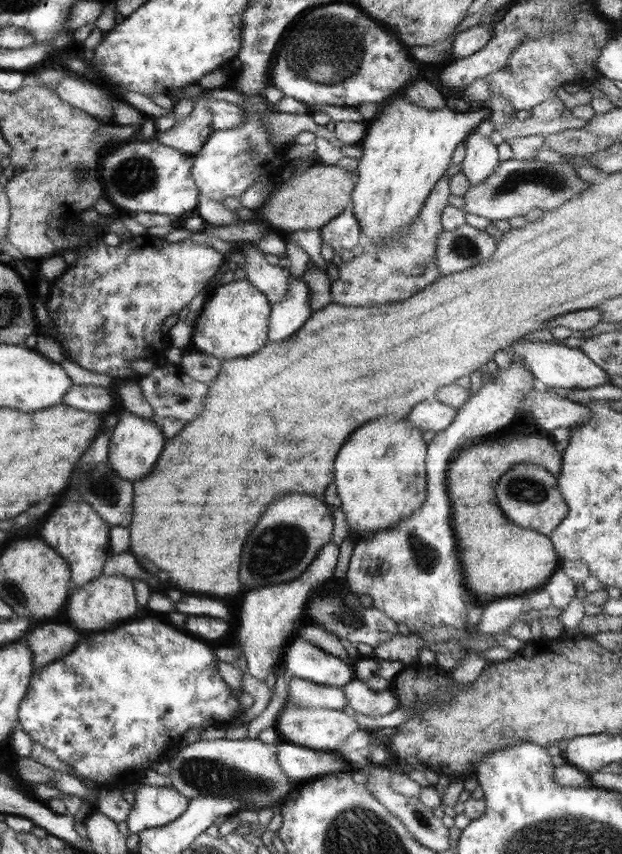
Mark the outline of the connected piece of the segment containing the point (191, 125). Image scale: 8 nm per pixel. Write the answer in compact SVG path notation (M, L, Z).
M207 92L193 98L193 110L183 121L176 121L167 131L157 130L155 139L160 144L180 152L197 155L201 151L201 130L211 123L211 114L207 107L210 98Z

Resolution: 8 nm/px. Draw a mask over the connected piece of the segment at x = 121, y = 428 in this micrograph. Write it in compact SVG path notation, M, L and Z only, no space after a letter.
M130 411L117 412L118 424L109 430L108 464L110 470L129 481L138 480L152 472L156 460L160 457L166 438L162 434L157 422L148 422L140 416L130 414Z

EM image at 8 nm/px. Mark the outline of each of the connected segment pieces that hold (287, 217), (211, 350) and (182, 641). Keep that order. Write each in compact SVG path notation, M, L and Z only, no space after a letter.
M320 161L312 164L300 175L292 176L288 181L279 183L274 196L269 198L259 210L267 224L281 232L319 230L351 206L351 195L355 183L355 173Z
M248 279L236 280L216 286L209 292L193 324L190 348L224 360L250 356L269 341L271 302Z
M140 620L140 622L132 622L132 624L124 624L112 632L104 632L104 634L92 634L88 636L82 644L76 644L74 650L63 656L60 660L47 664L46 667L38 668L32 674L28 690L24 700L20 703L18 711L18 726L31 736L34 742L39 742L52 750L60 760L68 763L74 768L82 778L90 778L101 787L103 784L110 786L112 782L118 782L124 778L124 782L128 784L130 780L139 782L143 776L143 771L152 766L153 763L166 759L173 753L173 748L179 747L180 740L186 730L190 728L207 728L215 726L227 729L226 722L231 720L231 716L241 708L237 698L230 693L231 687L218 674L220 660L207 641L196 638L185 630L176 630L168 624L162 624L158 620Z

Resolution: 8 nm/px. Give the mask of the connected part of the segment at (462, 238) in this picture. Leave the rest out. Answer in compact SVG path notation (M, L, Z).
M466 223L451 231L442 229L436 236L434 251L440 277L476 266L489 259L496 249L492 236Z

